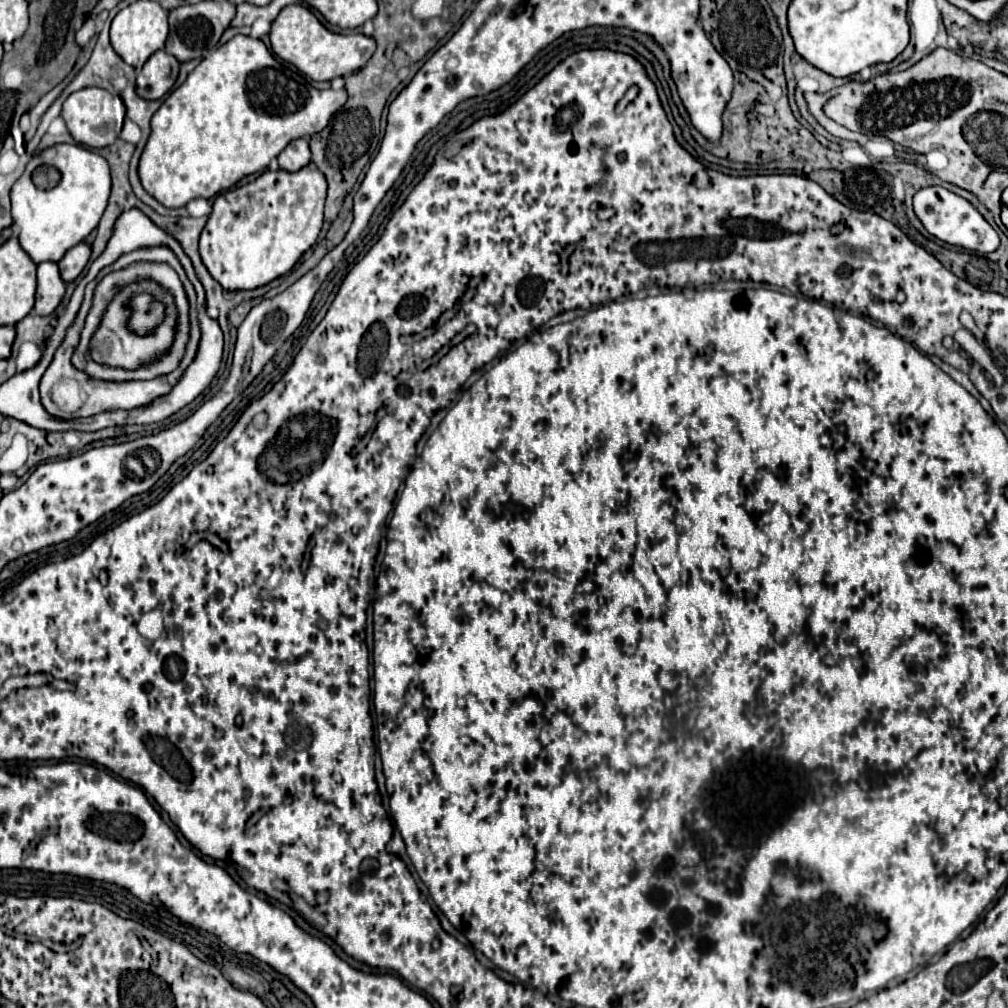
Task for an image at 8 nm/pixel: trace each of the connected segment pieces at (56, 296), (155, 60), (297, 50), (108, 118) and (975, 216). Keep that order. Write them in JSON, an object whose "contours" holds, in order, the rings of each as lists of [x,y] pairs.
{"contours":[[[[42,262],[38,266],[38,290],[34,312],[38,316],[52,314],[66,294],[66,284],[60,278],[60,270],[56,262]]],[[[164,50],[154,52],[136,78],[136,94],[144,100],[158,100],[168,94],[178,78],[180,62]]],[[[292,4],[280,10],[278,18],[272,22],[270,42],[276,56],[292,62],[300,72],[312,80],[332,80],[336,76],[346,76],[360,70],[376,52],[376,40],[366,34],[334,34],[322,26],[322,22],[302,4]]],[[[82,88],[70,94],[62,108],[62,118],[66,120],[68,132],[78,144],[86,144],[92,148],[102,148],[112,144],[118,138],[126,115],[126,107],[120,93],[108,92],[104,88]]],[[[928,186],[914,194],[914,212],[924,224],[924,228],[942,242],[948,242],[958,248],[966,248],[978,254],[990,254],[1000,246],[1000,238],[996,230],[982,218],[982,214],[958,194],[942,188],[942,186]]]]}

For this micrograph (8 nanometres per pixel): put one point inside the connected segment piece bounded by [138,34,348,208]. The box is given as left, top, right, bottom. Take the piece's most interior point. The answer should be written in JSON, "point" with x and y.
{"point":[238,108]}

